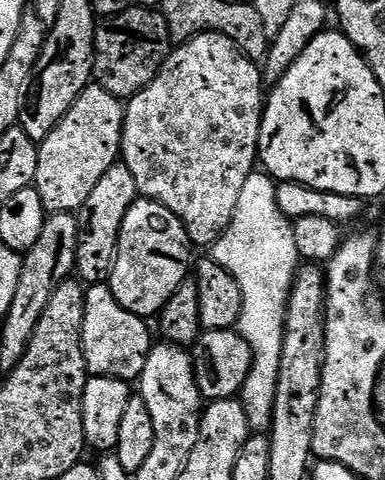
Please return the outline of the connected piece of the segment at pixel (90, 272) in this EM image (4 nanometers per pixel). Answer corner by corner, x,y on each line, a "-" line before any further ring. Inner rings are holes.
124,163
107,167
95,183
91,195
87,195
87,203
76,214
78,223
78,251
76,276
86,286
99,285
109,280
109,273
113,269
113,260
117,258
117,244
119,231
123,227
123,219
131,206
139,200
135,175

